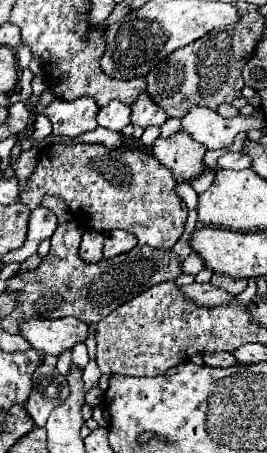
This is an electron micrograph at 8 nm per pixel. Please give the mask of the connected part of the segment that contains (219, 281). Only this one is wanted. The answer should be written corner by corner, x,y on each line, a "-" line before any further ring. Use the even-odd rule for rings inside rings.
213,273
211,285
213,285
213,287
219,287
219,289
225,289
227,293
239,295
239,293
245,291
247,281
245,281
245,279
233,279
233,277
227,277
227,275
221,275
221,273

